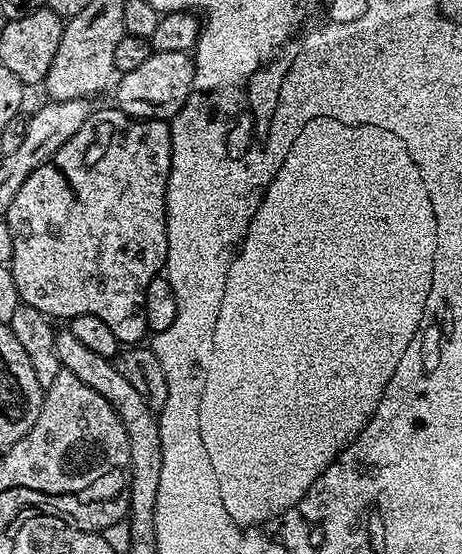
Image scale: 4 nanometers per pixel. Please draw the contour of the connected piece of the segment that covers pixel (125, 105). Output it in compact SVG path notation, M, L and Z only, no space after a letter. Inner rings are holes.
M152 52L137 70L120 75L115 88L114 107L135 120L174 120L193 90L194 59L186 52Z

